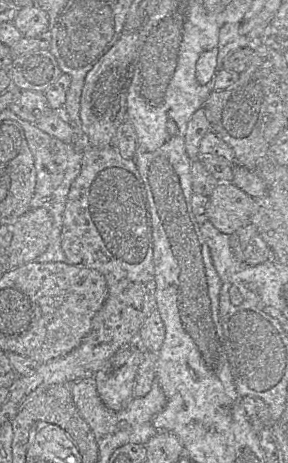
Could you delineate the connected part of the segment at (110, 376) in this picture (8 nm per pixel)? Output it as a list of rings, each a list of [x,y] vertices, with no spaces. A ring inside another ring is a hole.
[[[135,341],[112,355],[93,379],[102,402],[114,411],[128,406],[134,398],[134,383],[143,348]]]

